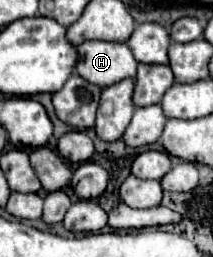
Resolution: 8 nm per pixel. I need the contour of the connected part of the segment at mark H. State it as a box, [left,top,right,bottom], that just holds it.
[77,42,137,88]

